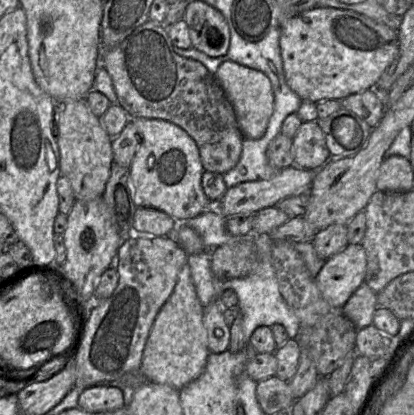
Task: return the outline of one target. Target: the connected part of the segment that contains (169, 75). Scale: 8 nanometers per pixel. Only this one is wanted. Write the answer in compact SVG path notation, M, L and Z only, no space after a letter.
M148 19L120 44L110 50L104 50L100 25L97 66L104 67L109 73L118 98L117 103L129 113L129 117L163 119L181 127L196 142L203 169L224 174L237 165L245 139L238 126L233 106L215 76L202 63L176 54L173 48L167 26Z

